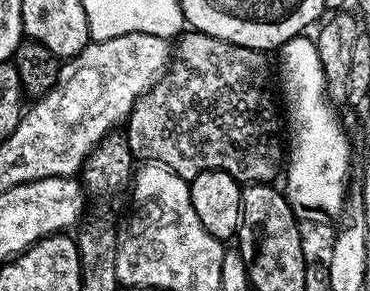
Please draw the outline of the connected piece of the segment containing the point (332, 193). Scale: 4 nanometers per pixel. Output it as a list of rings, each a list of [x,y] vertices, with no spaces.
[[[301,36],[298,38],[291,38],[283,46],[279,47],[278,55],[280,54],[280,74],[278,70],[278,86],[284,89],[284,102],[282,98],[282,106],[286,111],[286,134],[292,137],[292,146],[287,147],[286,150],[286,174],[288,170],[288,190],[286,189],[286,197],[290,208],[295,212],[297,219],[301,223],[307,224],[307,222],[324,222],[327,218],[336,218],[345,213],[345,191],[340,191],[340,118],[336,115],[337,107],[333,105],[326,93],[326,80],[324,79],[324,65],[322,60],[318,60],[318,48],[315,41],[311,37]]]

